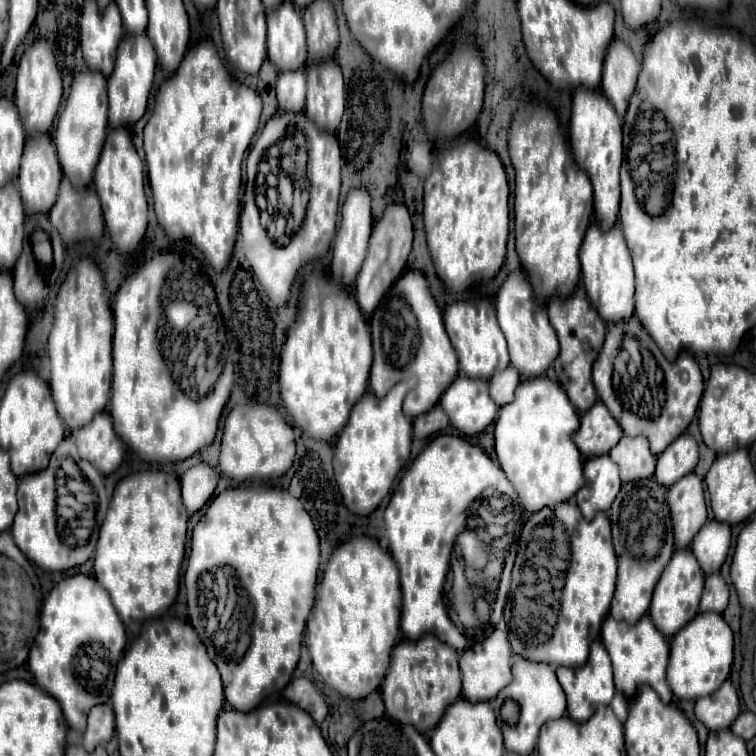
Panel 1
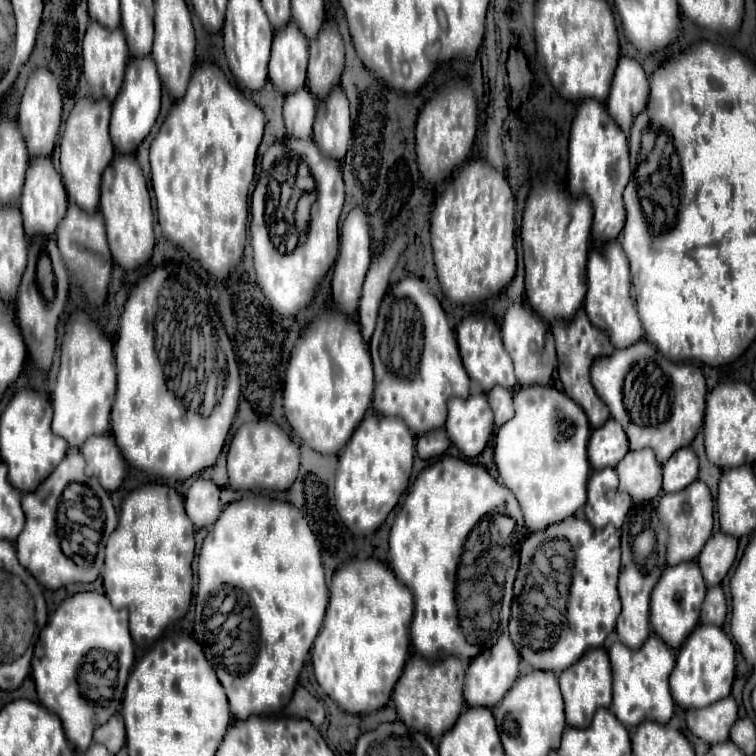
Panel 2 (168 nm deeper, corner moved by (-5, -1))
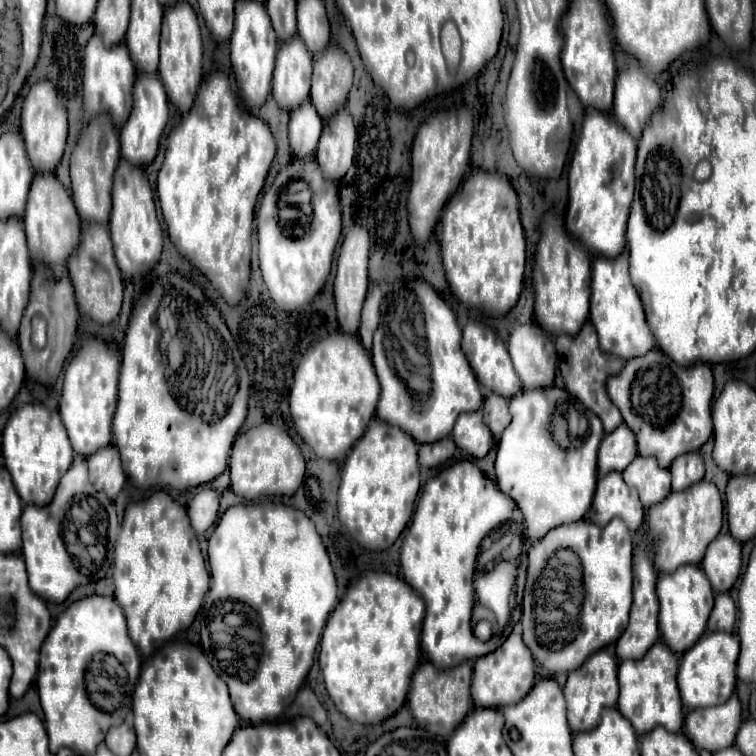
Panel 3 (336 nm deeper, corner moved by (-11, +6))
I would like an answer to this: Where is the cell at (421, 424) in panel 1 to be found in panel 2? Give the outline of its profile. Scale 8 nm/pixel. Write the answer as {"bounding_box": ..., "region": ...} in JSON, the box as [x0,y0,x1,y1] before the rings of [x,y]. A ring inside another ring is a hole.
{"bounding_box":[416,428,450,460],"region":[[[438,428],[438,430],[432,430],[424,436],[418,436],[418,444],[416,444],[416,452],[422,460],[432,460],[440,454],[444,454],[450,446],[450,440],[446,436],[446,430],[444,428]]]}

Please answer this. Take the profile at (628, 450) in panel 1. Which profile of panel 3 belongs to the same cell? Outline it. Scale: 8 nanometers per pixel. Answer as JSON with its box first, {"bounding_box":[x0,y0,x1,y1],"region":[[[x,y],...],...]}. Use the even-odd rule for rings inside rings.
{"bounding_box":[622,455,670,509],"region":[[[638,455],[628,469],[622,471],[628,487],[634,487],[642,505],[648,509],[660,503],[670,493],[670,471],[656,463],[656,457]]]}

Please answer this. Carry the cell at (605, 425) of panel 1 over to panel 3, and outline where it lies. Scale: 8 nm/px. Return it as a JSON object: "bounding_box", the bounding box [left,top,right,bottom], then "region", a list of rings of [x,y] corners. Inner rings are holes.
{"bounding_box":[598,423,636,475],"region":[[[626,423],[616,427],[612,433],[606,433],[598,449],[598,475],[610,473],[612,469],[624,471],[632,457],[636,457],[636,437]]]}

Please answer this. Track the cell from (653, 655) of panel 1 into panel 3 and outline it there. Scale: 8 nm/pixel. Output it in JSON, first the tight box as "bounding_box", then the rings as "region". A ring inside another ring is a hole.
{"bounding_box":[618,641,682,735],"region":[[[656,641],[642,659],[624,659],[618,667],[620,699],[618,711],[632,723],[638,735],[652,731],[656,725],[666,727],[668,731],[680,731],[682,727],[682,703],[676,685],[678,655],[668,649],[662,641]]]}

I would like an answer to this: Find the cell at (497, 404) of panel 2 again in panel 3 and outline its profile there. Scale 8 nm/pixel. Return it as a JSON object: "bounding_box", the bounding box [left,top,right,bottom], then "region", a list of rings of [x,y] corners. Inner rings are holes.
{"bounding_box":[484,393,512,439],"region":[[[486,393],[484,399],[484,423],[492,429],[494,437],[498,439],[504,427],[510,423],[512,415],[508,411],[508,397],[502,397],[498,393]]]}

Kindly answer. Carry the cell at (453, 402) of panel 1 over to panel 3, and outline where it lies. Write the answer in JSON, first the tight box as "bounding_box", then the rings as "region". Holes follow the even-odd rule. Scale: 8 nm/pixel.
{"bounding_box":[452,409,494,457],"region":[[[482,409],[462,413],[454,425],[452,439],[468,455],[484,457],[494,443],[494,435],[482,419]]]}

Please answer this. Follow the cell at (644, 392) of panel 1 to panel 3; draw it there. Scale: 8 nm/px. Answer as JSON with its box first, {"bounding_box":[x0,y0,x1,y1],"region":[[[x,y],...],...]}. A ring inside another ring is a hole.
{"bounding_box":[606,347,714,467],"region":[[[654,347],[646,355],[628,359],[618,375],[608,377],[606,389],[608,389],[612,403],[620,409],[624,423],[634,431],[636,441],[638,441],[638,453],[654,455],[664,467],[670,467],[670,463],[680,453],[698,451],[712,435],[710,407],[712,407],[712,395],[714,395],[714,379],[712,379],[712,369],[706,363],[680,367],[664,351]]]}

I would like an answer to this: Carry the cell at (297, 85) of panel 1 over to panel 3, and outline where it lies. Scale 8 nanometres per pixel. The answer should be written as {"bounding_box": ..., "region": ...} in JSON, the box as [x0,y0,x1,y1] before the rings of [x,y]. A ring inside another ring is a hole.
{"bounding_box":[290,99,322,157],"region":[[[310,99],[290,111],[290,147],[296,157],[308,157],[308,153],[316,151],[320,133],[322,133],[322,119],[316,113],[316,107]]]}

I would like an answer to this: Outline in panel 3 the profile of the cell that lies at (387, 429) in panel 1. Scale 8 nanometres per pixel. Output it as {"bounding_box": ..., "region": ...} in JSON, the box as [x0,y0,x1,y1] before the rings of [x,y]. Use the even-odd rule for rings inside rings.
{"bounding_box":[338,417,418,549],"region":[[[372,417],[368,429],[344,461],[338,491],[338,519],[362,547],[388,549],[410,521],[418,489],[418,443],[398,425]]]}

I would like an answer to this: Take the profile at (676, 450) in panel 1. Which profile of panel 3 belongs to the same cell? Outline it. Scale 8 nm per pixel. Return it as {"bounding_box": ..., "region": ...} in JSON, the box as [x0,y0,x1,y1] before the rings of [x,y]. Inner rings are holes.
{"bounding_box":[670,451,704,491],"region":[[[698,451],[684,453],[672,461],[670,471],[672,471],[672,491],[680,491],[704,477],[704,461]]]}

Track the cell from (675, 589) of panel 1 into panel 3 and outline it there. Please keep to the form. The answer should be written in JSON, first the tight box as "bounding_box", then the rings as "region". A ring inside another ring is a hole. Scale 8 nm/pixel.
{"bounding_box":[656,565,714,653],"region":[[[684,565],[674,573],[660,573],[656,593],[660,601],[660,615],[658,615],[660,635],[674,653],[684,653],[684,649],[690,649],[706,631],[708,615],[712,611],[714,601],[712,585],[706,573],[700,569],[700,565]]]}

